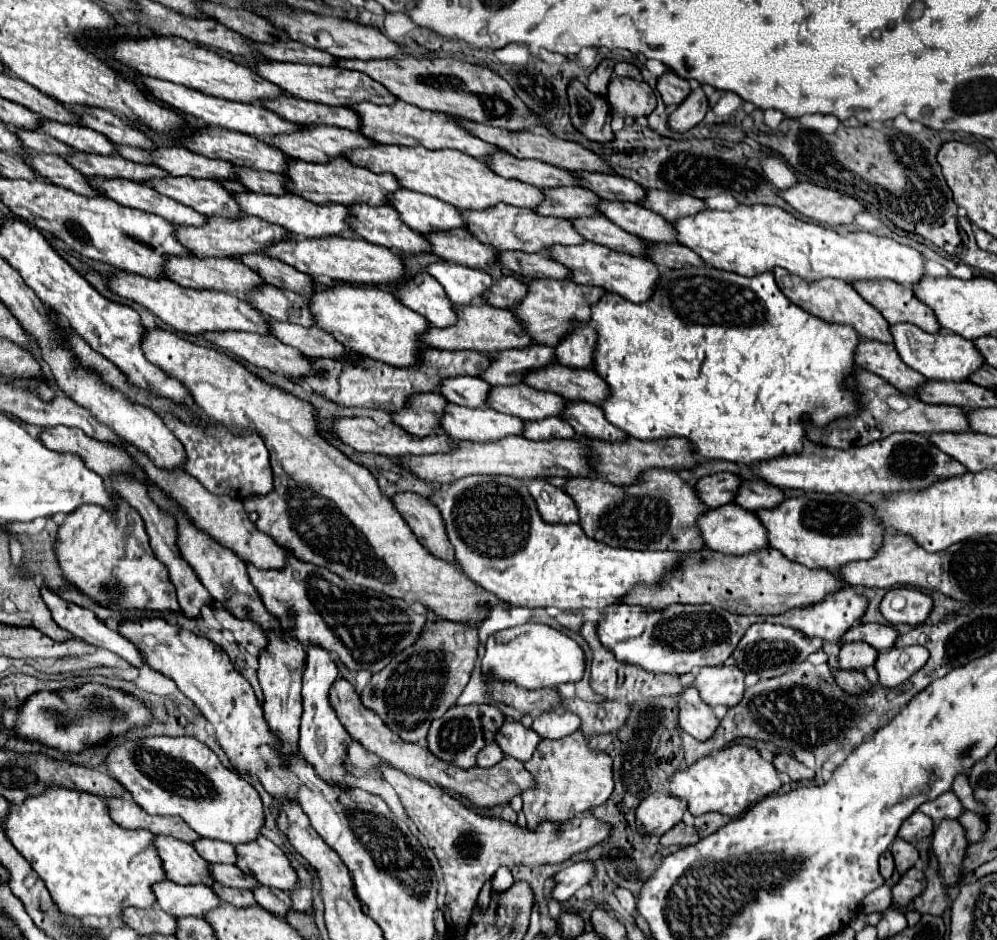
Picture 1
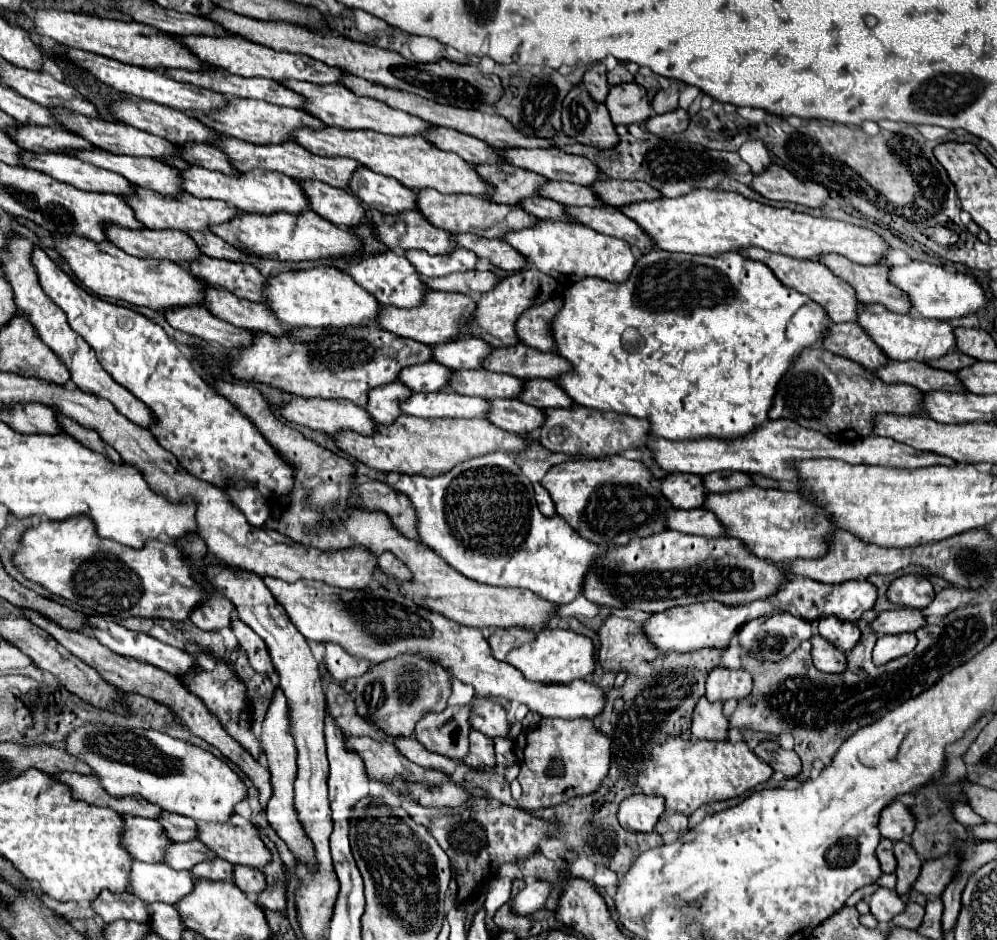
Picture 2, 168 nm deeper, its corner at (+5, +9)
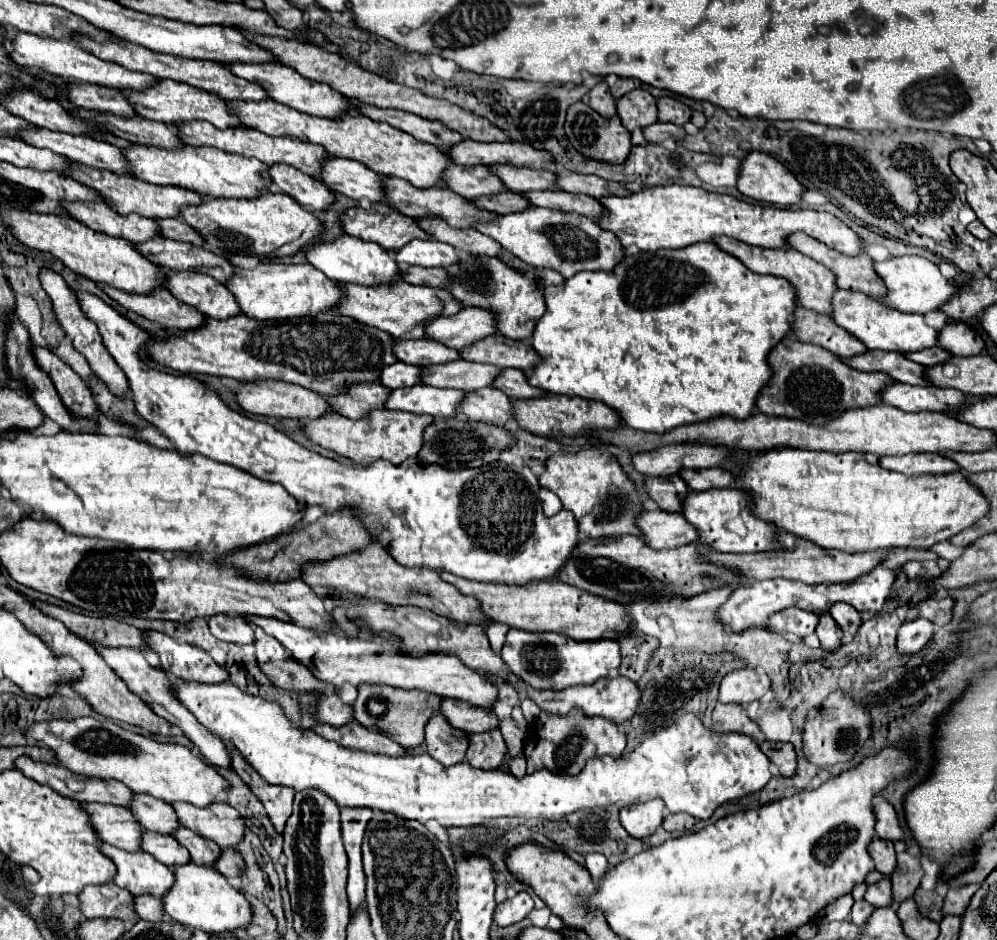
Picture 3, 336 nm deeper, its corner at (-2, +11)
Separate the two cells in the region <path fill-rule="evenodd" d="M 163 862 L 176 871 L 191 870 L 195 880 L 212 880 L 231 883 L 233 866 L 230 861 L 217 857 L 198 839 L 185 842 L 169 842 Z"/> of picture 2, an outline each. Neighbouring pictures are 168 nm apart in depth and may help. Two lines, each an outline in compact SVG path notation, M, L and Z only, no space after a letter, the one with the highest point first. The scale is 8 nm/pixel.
M198 839L185 842L169 842L163 862L176 871L191 870L202 861L215 858L215 853L205 848Z
M215 857L211 860L202 861L194 865L191 874L195 880L212 880L221 883L231 883L233 866L230 861L226 861L221 857Z

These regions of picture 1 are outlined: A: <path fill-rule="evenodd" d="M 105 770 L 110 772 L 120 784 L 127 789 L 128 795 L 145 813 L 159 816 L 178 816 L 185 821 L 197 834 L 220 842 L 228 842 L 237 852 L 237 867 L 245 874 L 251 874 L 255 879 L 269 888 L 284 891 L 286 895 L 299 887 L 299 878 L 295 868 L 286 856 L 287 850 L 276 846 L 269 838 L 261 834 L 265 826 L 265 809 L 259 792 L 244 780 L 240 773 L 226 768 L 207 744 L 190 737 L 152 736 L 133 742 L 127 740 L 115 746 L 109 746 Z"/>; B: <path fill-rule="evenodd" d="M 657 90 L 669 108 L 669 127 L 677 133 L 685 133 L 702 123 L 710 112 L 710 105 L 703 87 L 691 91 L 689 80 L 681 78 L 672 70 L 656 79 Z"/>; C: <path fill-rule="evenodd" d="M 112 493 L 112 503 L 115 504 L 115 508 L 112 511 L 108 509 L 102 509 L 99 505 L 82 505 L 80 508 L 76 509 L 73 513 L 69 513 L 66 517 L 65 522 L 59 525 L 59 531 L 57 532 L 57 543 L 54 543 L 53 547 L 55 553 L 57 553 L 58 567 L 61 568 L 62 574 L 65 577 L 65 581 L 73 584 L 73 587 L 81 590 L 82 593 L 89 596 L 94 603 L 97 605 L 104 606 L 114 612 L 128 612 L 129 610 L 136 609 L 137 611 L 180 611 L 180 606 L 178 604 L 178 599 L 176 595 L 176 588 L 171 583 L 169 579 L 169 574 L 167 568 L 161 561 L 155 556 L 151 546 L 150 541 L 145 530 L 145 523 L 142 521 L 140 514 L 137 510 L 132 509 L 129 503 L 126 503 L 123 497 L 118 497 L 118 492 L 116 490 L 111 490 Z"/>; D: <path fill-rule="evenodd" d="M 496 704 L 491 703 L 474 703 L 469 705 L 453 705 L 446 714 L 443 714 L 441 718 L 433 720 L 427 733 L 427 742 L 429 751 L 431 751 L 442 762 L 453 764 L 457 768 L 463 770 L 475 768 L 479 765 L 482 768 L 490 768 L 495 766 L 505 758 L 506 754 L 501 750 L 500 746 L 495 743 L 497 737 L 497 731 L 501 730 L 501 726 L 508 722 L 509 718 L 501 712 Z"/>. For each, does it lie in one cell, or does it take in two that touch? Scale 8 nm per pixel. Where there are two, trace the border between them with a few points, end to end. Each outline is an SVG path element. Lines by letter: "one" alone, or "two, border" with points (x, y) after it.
A: two, border (261, 835), (252, 841), (237, 844), (234, 847)
B: two, border (692, 92), (683, 101), (669, 110)
C: one
D: two, border (494, 743), (489, 743), (476, 756), (478, 764)

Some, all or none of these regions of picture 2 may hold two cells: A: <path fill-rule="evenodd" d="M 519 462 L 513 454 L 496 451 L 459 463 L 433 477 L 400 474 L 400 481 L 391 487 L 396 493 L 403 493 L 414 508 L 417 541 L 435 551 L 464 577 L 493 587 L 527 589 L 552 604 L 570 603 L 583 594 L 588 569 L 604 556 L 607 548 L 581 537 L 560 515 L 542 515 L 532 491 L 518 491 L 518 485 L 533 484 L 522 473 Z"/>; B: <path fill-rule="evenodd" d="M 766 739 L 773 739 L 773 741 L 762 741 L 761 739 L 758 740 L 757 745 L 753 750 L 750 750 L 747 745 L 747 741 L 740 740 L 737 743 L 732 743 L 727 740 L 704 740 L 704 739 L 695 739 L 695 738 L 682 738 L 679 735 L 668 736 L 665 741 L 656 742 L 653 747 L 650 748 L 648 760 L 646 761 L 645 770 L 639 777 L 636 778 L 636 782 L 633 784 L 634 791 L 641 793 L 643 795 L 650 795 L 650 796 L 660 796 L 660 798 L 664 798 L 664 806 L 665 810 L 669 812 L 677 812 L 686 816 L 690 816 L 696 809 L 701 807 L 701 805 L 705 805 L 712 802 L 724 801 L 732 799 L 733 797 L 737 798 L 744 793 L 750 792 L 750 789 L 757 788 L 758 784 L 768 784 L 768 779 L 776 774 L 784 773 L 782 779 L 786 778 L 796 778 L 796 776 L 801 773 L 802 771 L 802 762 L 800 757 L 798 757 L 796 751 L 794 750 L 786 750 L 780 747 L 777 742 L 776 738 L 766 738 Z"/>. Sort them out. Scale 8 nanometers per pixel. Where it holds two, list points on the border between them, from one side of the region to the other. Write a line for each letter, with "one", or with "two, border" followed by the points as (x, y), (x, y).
A: one
B: two, border (753, 750), (764, 761), (776, 773)

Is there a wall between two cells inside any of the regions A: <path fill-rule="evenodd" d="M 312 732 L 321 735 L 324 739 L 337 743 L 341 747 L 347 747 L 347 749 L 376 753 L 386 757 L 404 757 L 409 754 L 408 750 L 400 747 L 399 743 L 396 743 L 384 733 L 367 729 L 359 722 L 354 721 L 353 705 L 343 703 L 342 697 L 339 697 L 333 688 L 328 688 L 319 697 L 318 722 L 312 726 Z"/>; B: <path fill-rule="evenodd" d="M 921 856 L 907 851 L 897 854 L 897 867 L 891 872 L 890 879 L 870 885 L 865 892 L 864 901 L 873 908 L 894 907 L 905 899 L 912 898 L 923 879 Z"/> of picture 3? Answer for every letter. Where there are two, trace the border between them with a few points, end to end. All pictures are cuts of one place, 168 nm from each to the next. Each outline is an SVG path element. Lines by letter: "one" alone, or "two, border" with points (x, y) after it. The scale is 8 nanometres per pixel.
A: two, border (353, 720), (341, 726), (318, 722)
B: two, border (890, 879), (892, 893), (893, 906)

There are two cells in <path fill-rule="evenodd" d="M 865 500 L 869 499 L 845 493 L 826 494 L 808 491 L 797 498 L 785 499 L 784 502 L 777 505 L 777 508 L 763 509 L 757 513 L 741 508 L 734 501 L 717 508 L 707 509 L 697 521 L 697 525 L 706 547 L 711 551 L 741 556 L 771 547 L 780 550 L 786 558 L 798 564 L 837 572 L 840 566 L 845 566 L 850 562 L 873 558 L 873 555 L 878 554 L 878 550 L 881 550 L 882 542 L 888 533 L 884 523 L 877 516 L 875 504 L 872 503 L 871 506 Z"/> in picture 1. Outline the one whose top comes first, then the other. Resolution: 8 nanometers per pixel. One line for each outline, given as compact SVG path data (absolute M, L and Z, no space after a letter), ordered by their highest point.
M808 491L797 498L785 499L777 508L759 510L756 516L767 530L769 547L780 550L798 564L837 572L840 566L850 562L873 558L888 533L877 516L875 504L871 506L865 500L869 499Z
M736 502L724 504L717 508L707 509L701 515L697 525L707 548L721 554L741 556L769 547L768 533L760 518L749 510L736 505Z

